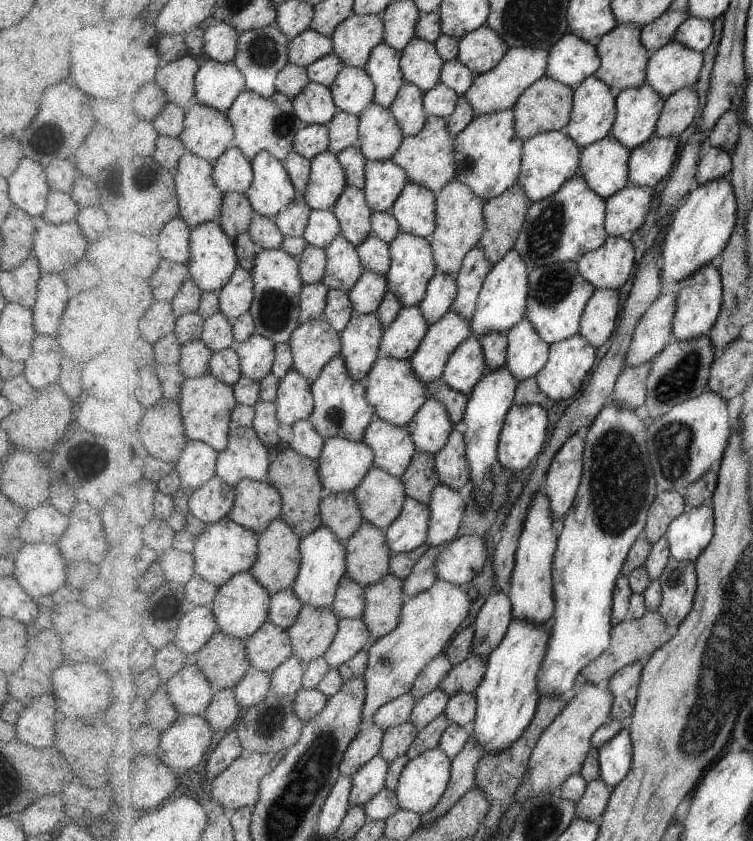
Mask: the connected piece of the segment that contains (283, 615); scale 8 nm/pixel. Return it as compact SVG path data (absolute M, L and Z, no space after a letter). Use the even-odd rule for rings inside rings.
M293 587L272 596L270 620L283 628L290 629L306 604L296 595Z

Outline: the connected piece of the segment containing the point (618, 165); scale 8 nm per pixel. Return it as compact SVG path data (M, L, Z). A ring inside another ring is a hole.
M613 135L606 136L582 150L579 175L583 175L589 186L606 200L630 185L630 158L632 150Z

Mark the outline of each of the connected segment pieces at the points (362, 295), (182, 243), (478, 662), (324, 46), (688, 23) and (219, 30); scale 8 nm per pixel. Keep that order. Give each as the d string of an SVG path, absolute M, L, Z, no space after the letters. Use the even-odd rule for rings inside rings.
M366 271L348 293L354 304L354 312L368 315L378 312L387 292L389 292L389 286L386 275Z
M181 216L171 219L162 230L159 250L163 259L187 265L191 258L191 233L193 229Z
M473 655L465 662L454 666L440 682L440 688L451 697L459 693L475 693L485 678L486 670L486 660Z
M309 29L290 42L290 62L302 67L334 54L334 40L319 31Z
M691 15L678 28L676 40L693 50L705 52L715 38L713 20Z
M220 21L207 28L204 41L204 51L207 59L231 63L238 54L240 30L231 23Z

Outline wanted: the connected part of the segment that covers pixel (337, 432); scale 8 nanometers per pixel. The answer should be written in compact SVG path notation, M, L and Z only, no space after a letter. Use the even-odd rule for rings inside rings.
M337 355L327 363L319 378L313 382L315 410L310 416L317 430L326 439L345 437L352 441L363 441L367 429L376 418L376 406L370 402L365 382L356 379L343 355Z

